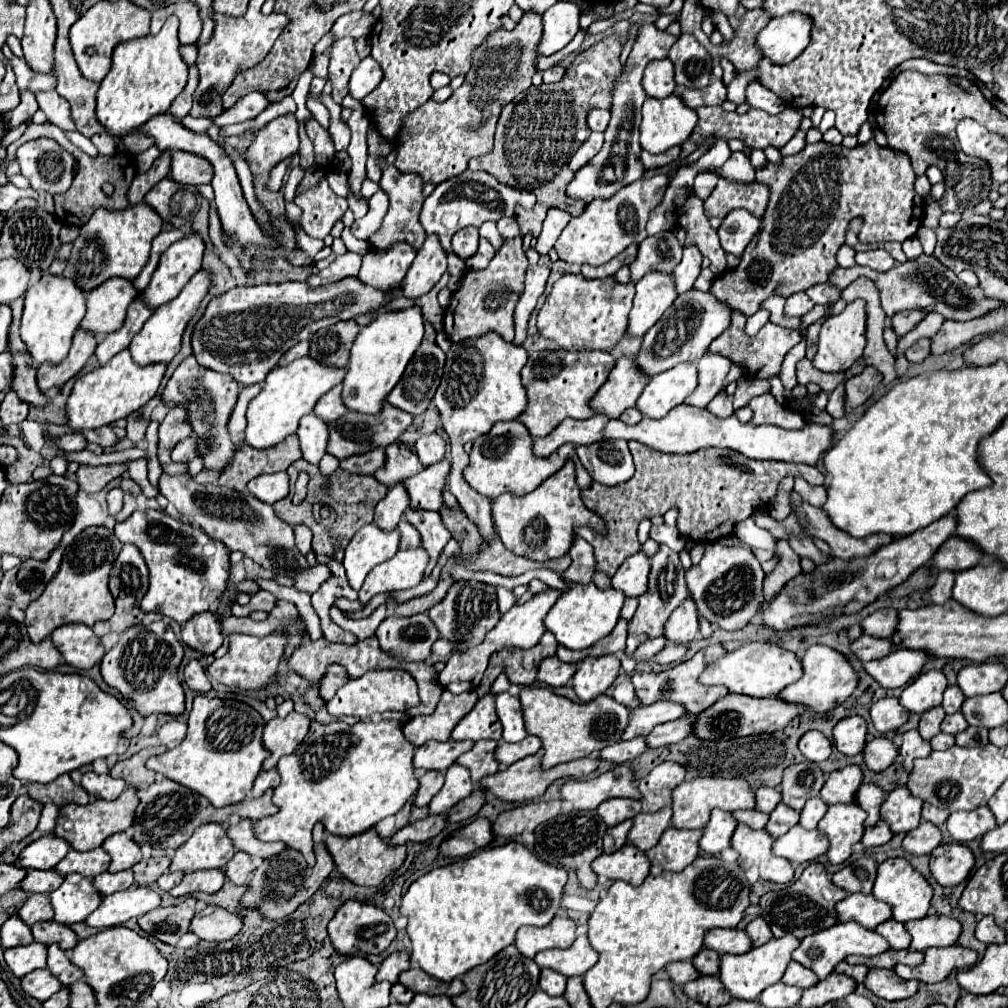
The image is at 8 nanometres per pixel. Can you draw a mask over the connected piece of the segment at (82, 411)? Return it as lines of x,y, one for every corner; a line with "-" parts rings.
130,349
120,351
106,365
78,377
78,381
74,383
72,395
66,403
68,425
72,429
96,429
96,427
108,425
116,419
122,419
122,417
138,411
144,403
148,403
158,393
166,367
168,367
168,363
138,365
132,359

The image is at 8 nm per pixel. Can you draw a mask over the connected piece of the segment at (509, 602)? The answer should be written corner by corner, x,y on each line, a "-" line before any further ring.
498,589
498,607
500,607
500,613
506,613
514,603
516,603
516,597
510,591

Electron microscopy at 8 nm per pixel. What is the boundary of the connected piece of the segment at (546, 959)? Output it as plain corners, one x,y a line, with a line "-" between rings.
580,935
572,943
572,947
546,949
546,951
538,953
538,957
534,957
534,961
540,967
548,967
548,969
554,969
554,971
570,977
570,975
582,975
590,967
594,967
598,961
598,953
590,947
588,937

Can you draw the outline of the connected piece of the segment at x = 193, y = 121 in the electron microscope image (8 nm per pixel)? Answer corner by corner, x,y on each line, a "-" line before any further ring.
186,115
184,119
180,119
184,127
196,131
196,133
206,133
210,125
214,125
214,119
208,119
208,117
192,117
192,115

